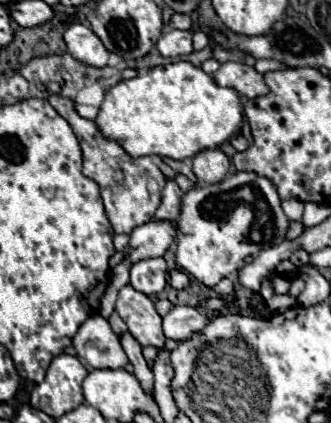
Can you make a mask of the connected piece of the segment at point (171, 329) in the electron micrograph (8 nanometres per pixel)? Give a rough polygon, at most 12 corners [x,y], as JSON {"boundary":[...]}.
{"boundary":[[178,305],[162,321],[168,339],[200,333],[210,317]]}

